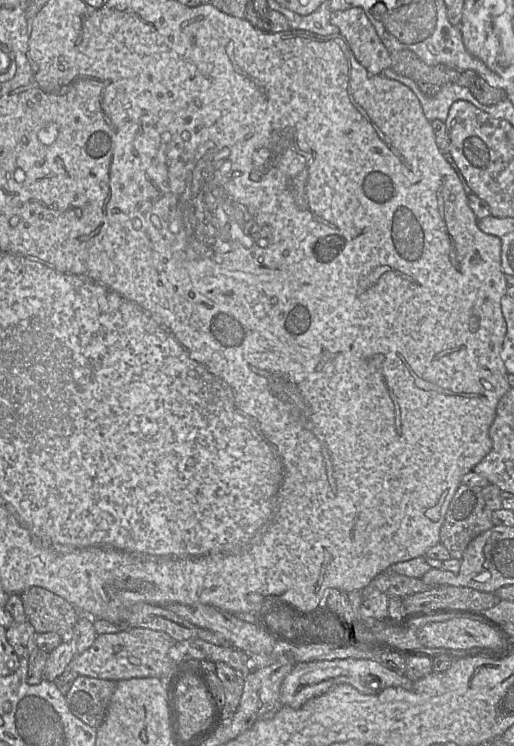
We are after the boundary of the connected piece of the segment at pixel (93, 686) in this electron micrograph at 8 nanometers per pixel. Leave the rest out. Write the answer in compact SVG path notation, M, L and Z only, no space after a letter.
M78 675L67 694L65 694L71 712L89 726L98 729L106 717L117 682L114 680Z

